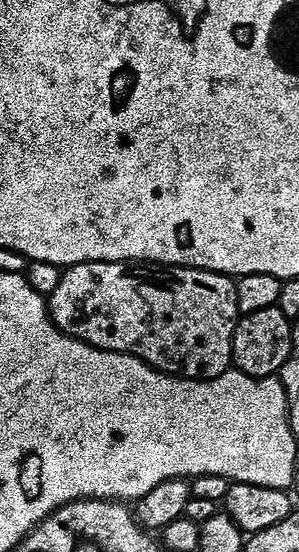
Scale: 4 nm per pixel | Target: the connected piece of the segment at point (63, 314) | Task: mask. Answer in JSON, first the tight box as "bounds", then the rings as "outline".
{"bounds":[48,261,239,379],"outline":[[[134,261],[131,263],[80,263],[68,268],[65,275],[57,283],[53,296],[48,296],[49,315],[53,324],[60,329],[64,335],[72,339],[79,339],[82,343],[90,343],[101,351],[114,351],[120,355],[133,355],[137,359],[148,363],[164,375],[175,375],[178,379],[217,379],[223,373],[227,373],[234,366],[233,362],[233,334],[239,322],[237,309],[237,284],[230,276],[220,275],[214,271],[200,271],[194,267],[166,267],[156,263],[142,263]]]}

